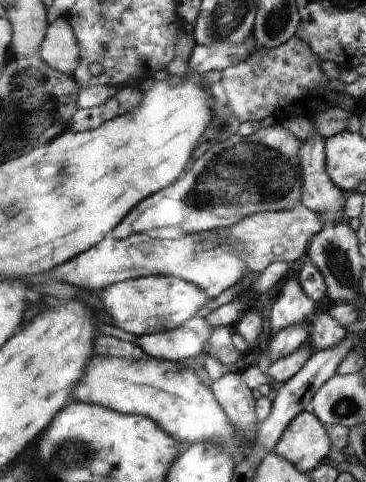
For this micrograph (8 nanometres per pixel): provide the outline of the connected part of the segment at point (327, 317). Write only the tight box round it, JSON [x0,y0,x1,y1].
[310,310,347,351]

